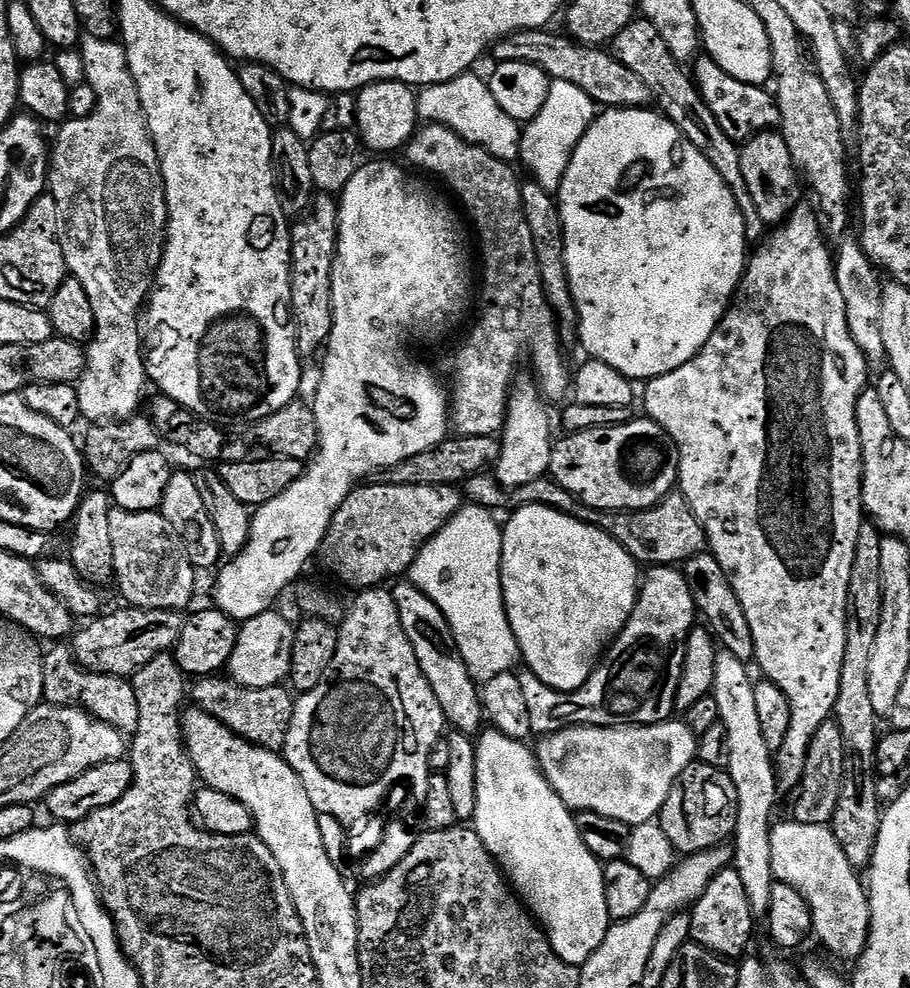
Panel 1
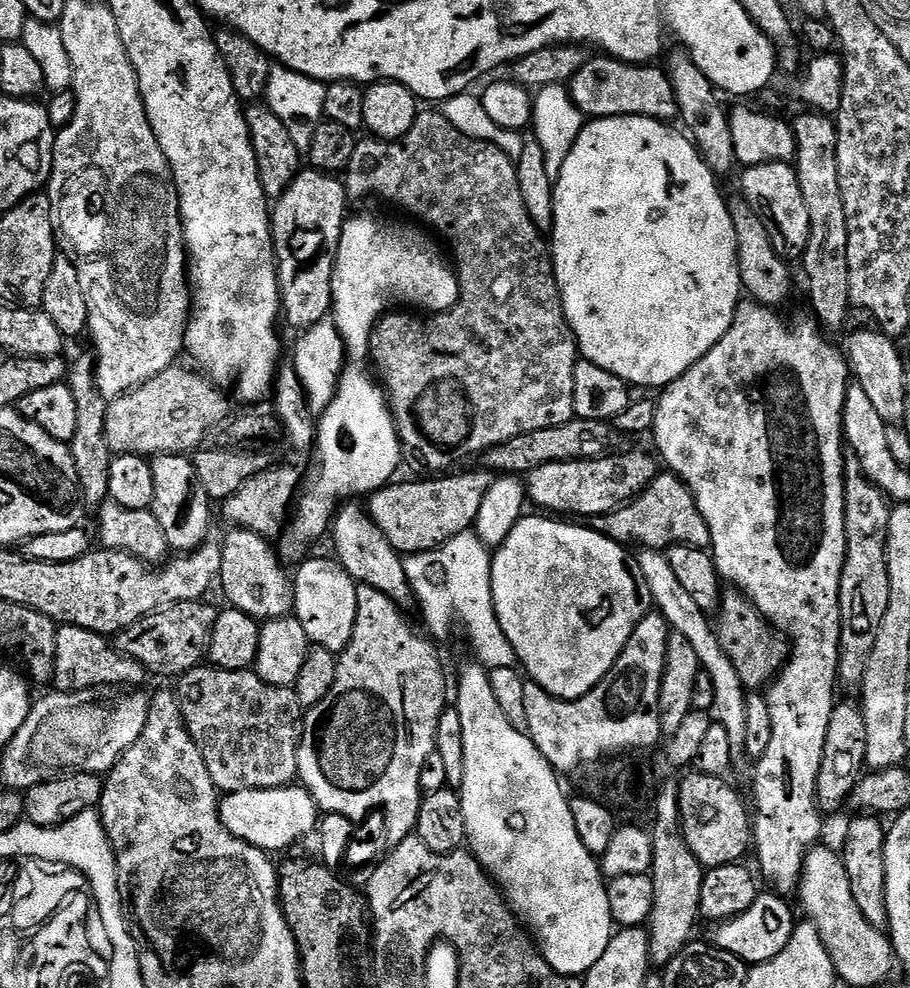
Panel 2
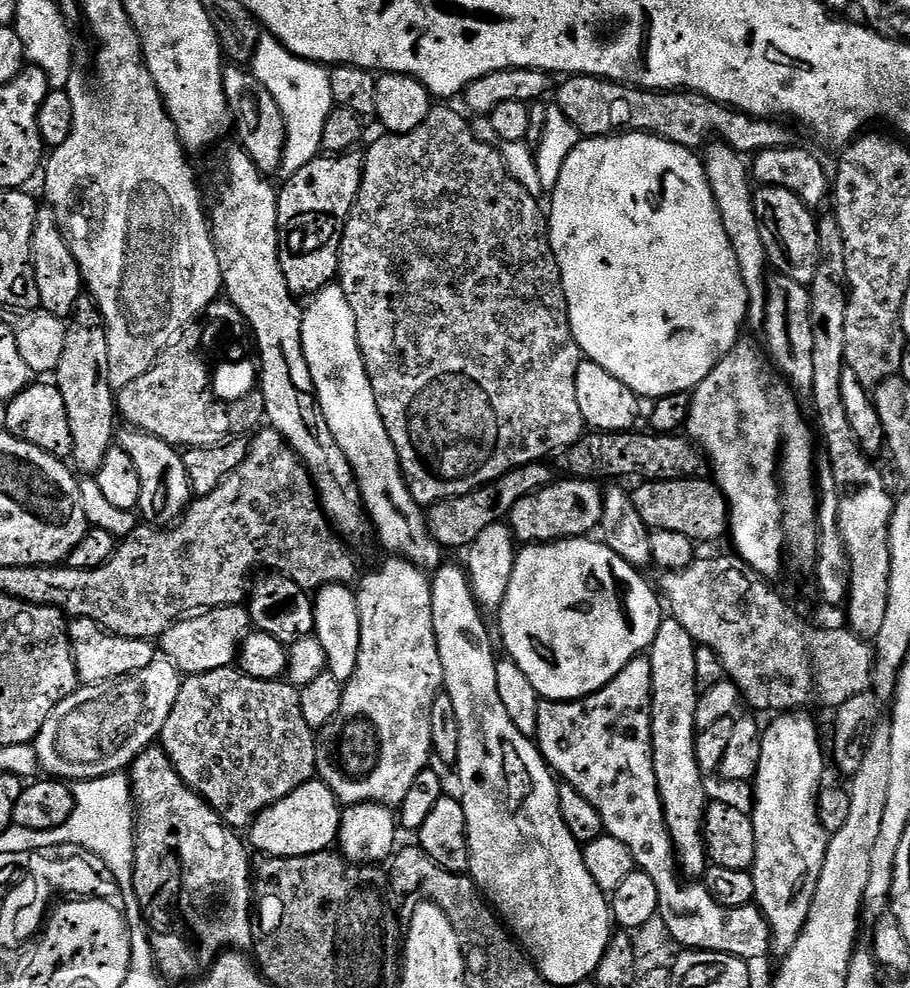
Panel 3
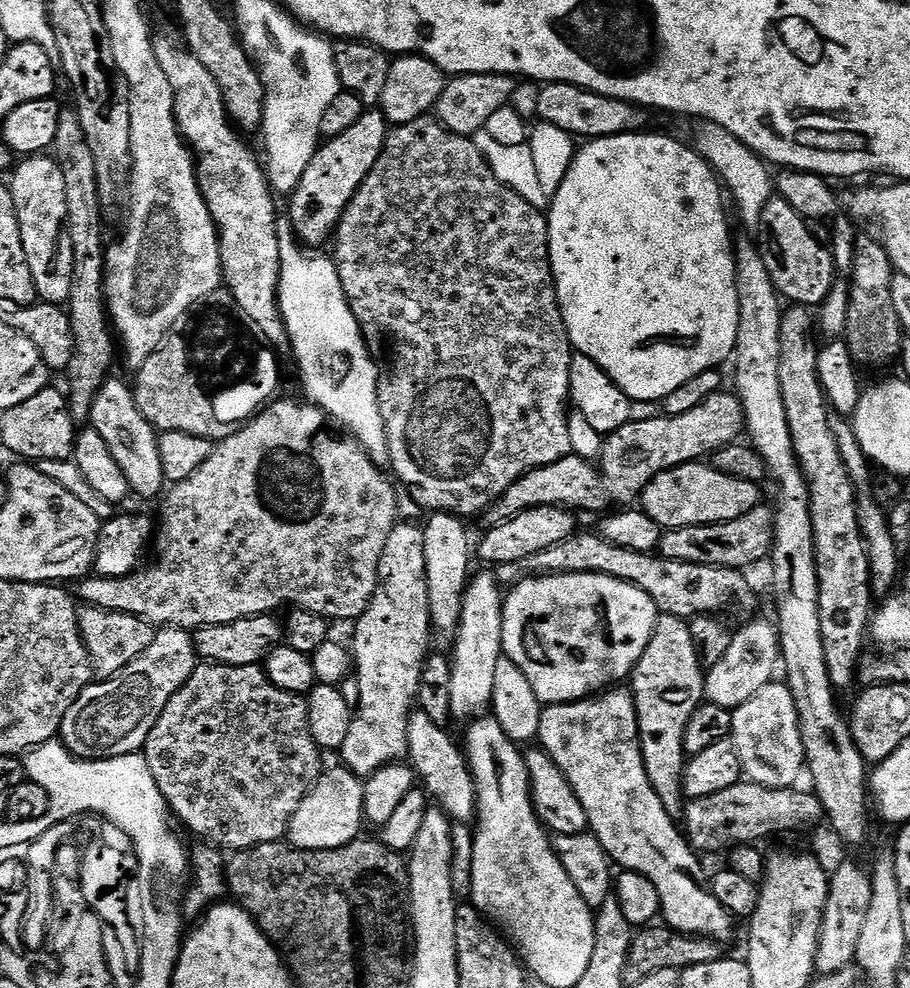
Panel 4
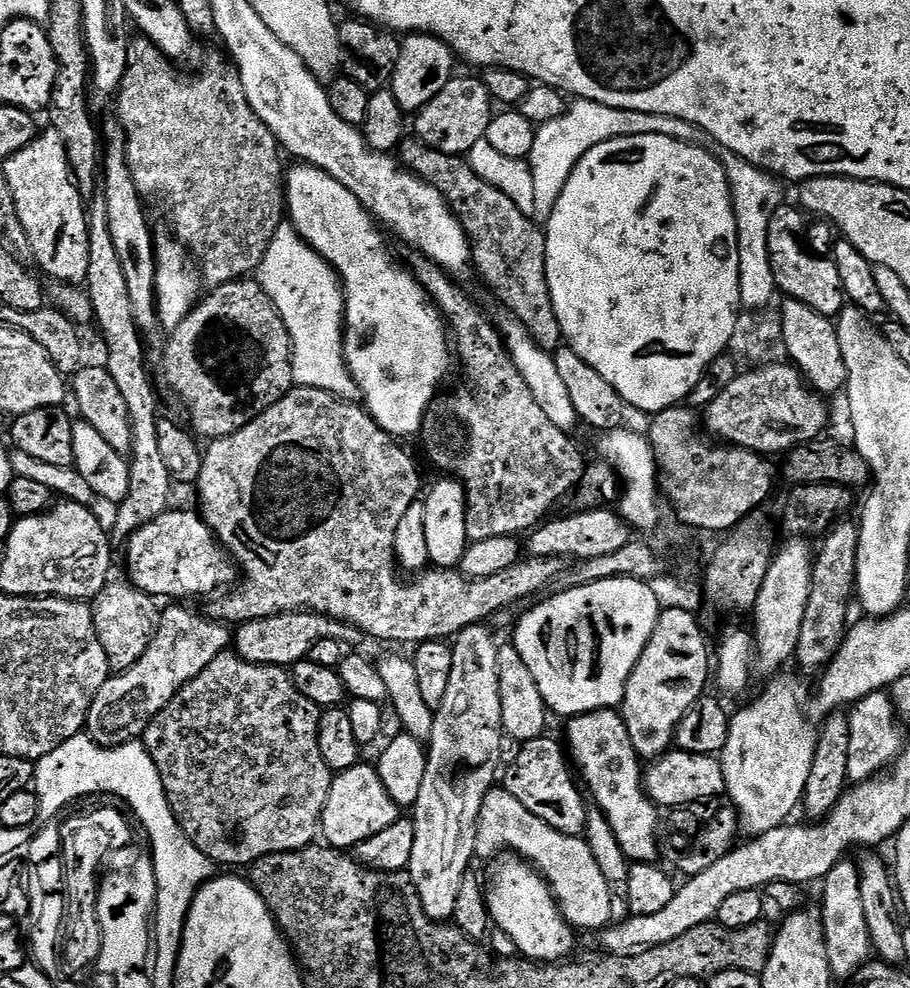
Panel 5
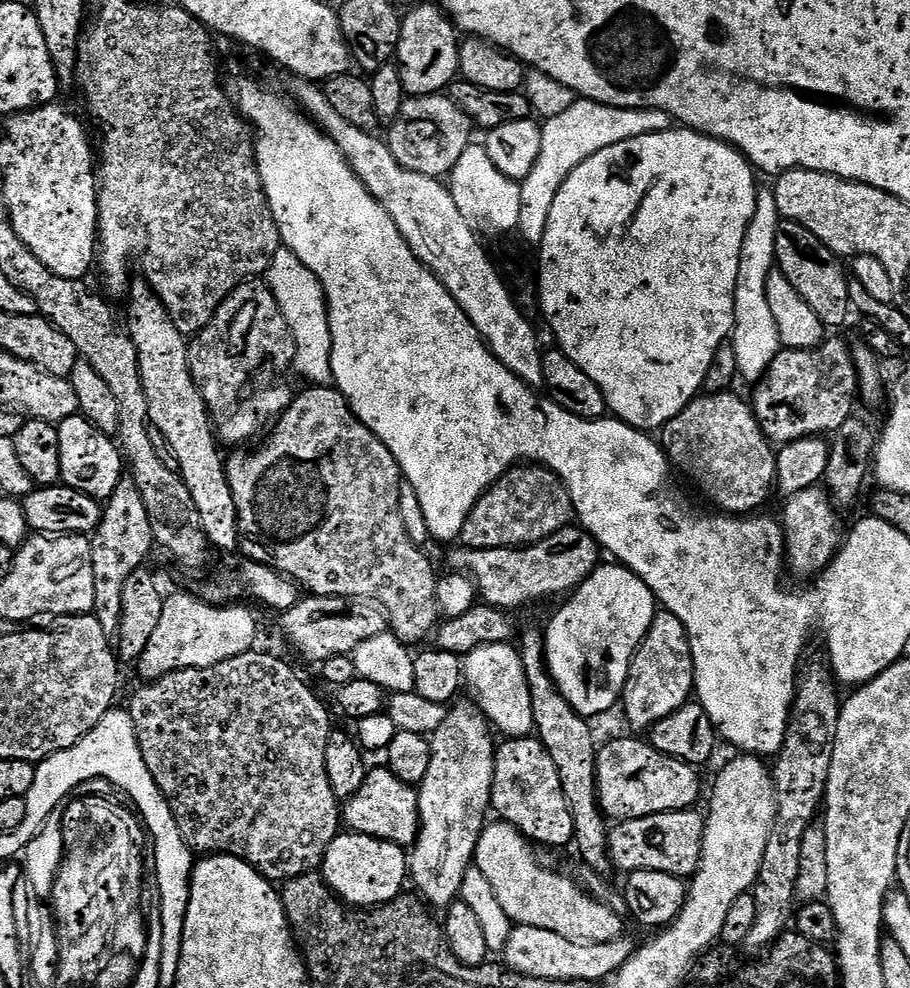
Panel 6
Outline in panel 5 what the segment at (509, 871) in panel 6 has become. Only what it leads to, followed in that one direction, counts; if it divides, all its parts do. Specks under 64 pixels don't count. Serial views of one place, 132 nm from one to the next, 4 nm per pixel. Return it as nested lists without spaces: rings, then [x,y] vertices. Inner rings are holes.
[[[496,786],[482,802],[480,821],[476,827],[476,856],[488,862],[505,850],[528,861],[544,877],[544,881],[548,883],[552,895],[556,898],[556,903],[560,905],[560,913],[564,915],[564,919],[572,925],[573,929],[603,930],[609,927],[612,920],[610,886],[606,886],[606,877],[602,875],[602,870],[590,851],[587,840],[583,836],[562,834],[558,830],[554,830],[554,826],[546,826],[546,822],[542,822],[542,818],[534,818],[534,814],[530,814],[530,810],[526,810],[526,806],[522,806],[522,802],[518,802],[518,798],[514,798],[514,794],[510,794],[507,788]]]

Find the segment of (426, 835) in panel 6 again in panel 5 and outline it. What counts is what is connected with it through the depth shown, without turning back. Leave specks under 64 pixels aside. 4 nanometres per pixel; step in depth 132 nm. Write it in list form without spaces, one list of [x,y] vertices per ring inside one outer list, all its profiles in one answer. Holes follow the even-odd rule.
[[[472,624],[454,637],[451,645],[453,666],[445,698],[432,717],[432,734],[426,741],[428,761],[426,778],[422,778],[422,790],[414,805],[414,854],[406,869],[422,898],[422,906],[431,920],[448,922],[453,919],[458,892],[463,878],[470,871],[471,860],[476,856],[476,827],[480,821],[482,802],[498,780],[496,767],[500,764],[500,736],[502,737],[502,702],[498,678],[498,654],[500,648],[492,632],[484,624]]]

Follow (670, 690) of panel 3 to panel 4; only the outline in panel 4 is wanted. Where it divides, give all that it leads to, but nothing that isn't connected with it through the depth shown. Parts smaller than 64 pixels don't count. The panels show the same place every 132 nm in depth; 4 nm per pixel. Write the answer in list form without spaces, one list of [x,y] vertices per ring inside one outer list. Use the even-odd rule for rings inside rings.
[[[661,615],[642,658],[638,658],[632,670],[630,691],[636,703],[640,749],[644,755],[646,774],[658,798],[662,798],[662,806],[673,814],[681,809],[686,800],[682,791],[686,765],[684,739],[692,711],[700,707],[705,699],[705,675],[695,652],[689,621],[678,616]]]

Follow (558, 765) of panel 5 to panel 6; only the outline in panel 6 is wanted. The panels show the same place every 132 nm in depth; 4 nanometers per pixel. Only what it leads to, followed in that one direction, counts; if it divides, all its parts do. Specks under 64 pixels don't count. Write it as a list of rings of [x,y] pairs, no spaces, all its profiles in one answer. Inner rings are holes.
[[[508,738],[503,742],[505,744],[501,743],[496,750],[496,774],[492,787],[492,808],[495,815],[497,812],[500,815],[497,817],[515,825],[537,845],[549,844],[552,848],[560,848],[568,843],[571,845],[576,838],[572,807],[568,805],[558,766],[554,766],[554,758],[548,752],[548,747],[539,738]]]

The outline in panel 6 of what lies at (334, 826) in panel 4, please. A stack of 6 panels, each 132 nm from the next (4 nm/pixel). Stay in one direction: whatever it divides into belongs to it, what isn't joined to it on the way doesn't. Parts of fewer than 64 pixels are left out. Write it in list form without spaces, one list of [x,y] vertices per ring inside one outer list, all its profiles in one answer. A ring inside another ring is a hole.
[[[373,767],[366,775],[361,791],[343,805],[342,820],[351,832],[393,841],[403,848],[415,845],[422,827],[419,791],[413,785],[399,779],[390,768]]]

